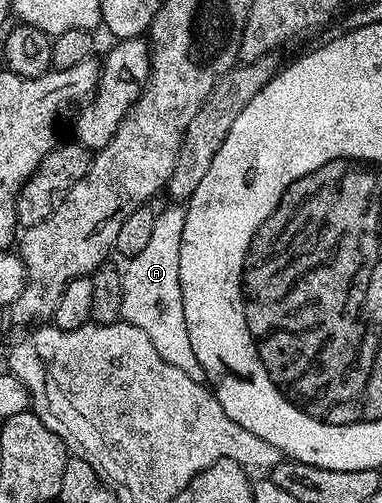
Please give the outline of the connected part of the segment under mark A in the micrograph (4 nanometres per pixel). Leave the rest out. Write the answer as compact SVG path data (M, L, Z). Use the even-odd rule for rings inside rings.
M173 202L170 208L158 211L155 215L155 230L151 234L147 247L139 250L139 254L128 257L126 268L121 272L123 282L123 306L121 320L131 326L139 326L147 338L151 338L151 346L159 350L159 358L163 362L171 362L187 374L192 380L205 380L203 366L199 366L199 358L195 358L195 349L191 347L191 338L187 338L187 318L183 318L183 294L179 286L179 246L183 242L183 226L185 225L185 208L180 203Z

